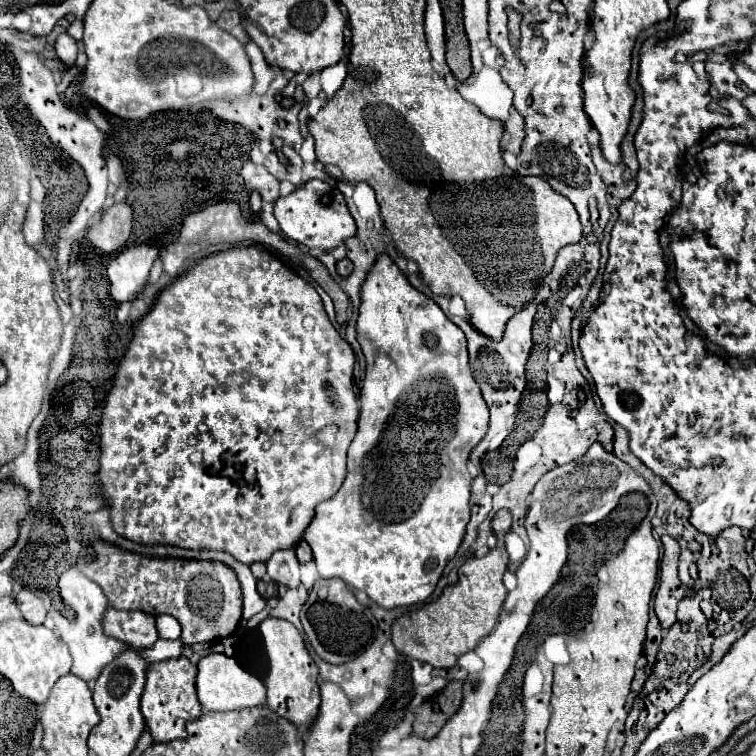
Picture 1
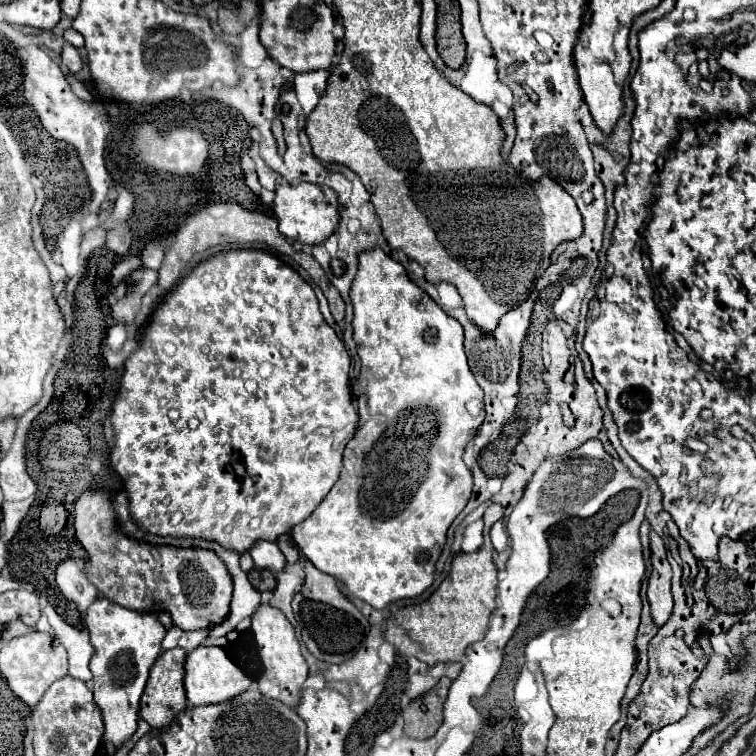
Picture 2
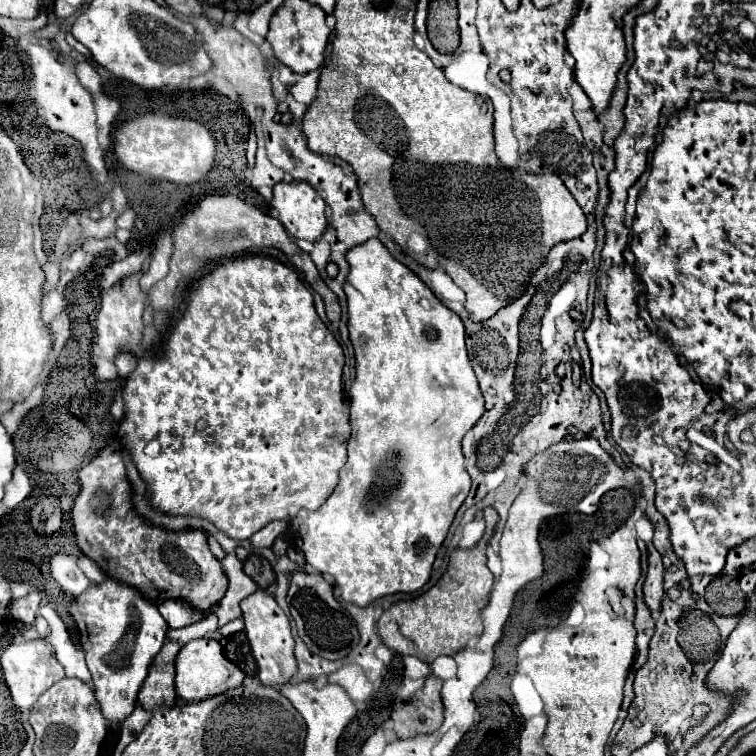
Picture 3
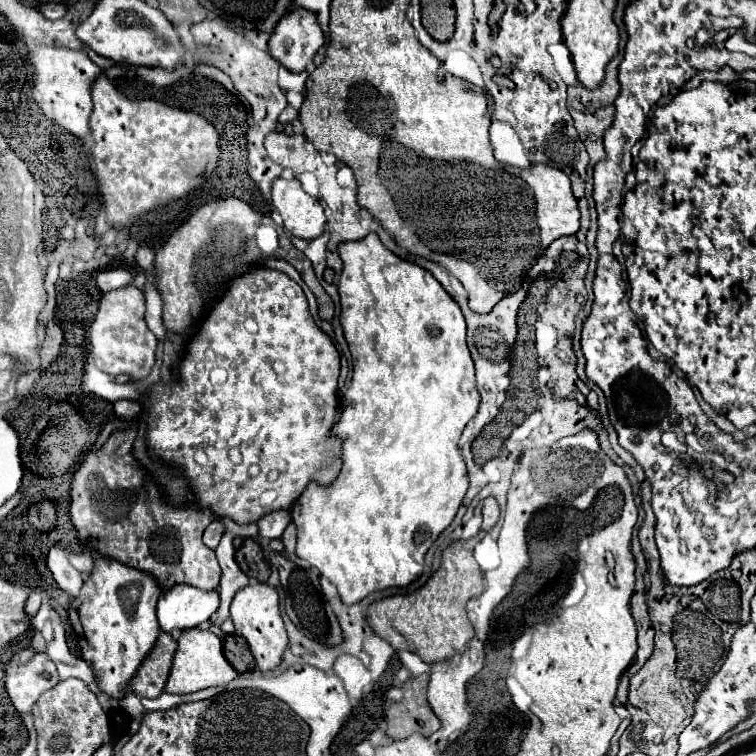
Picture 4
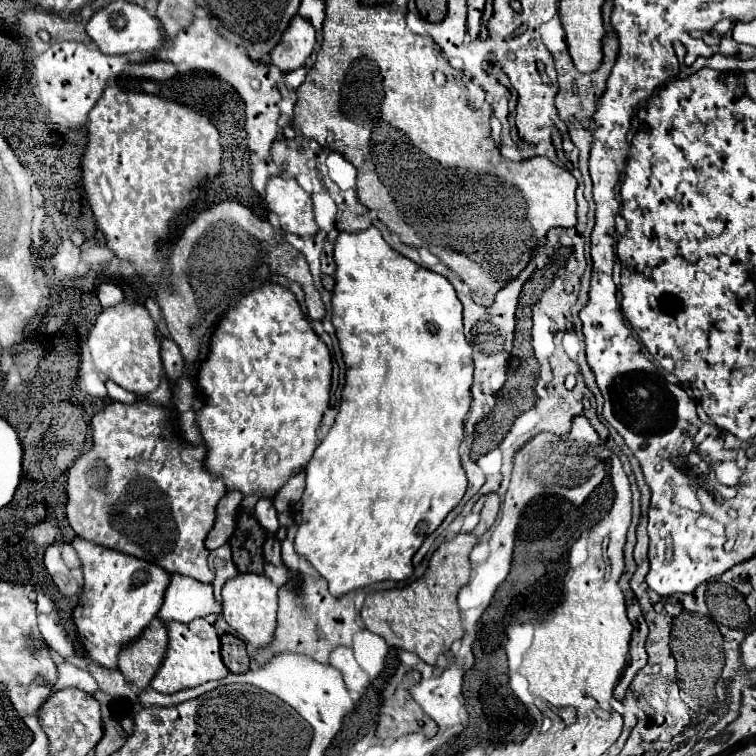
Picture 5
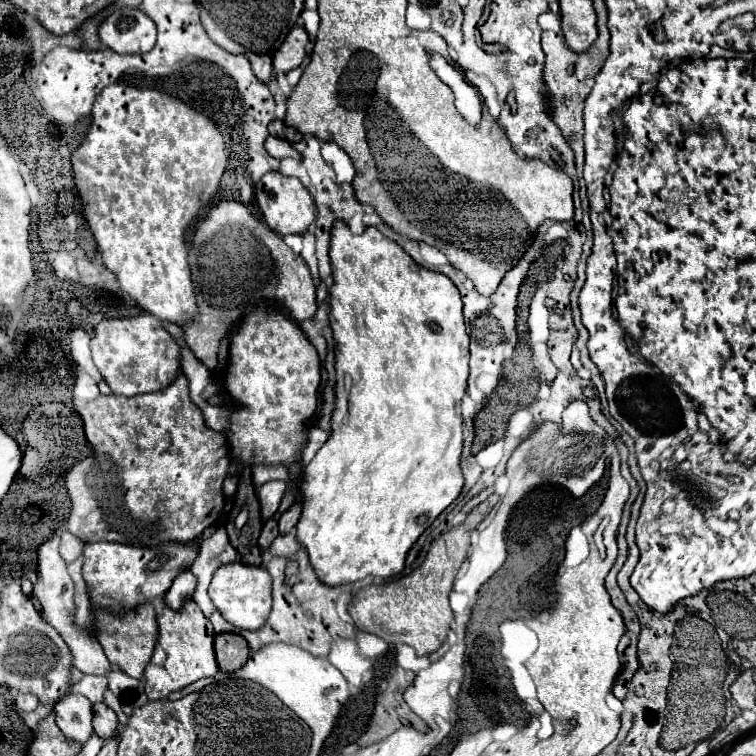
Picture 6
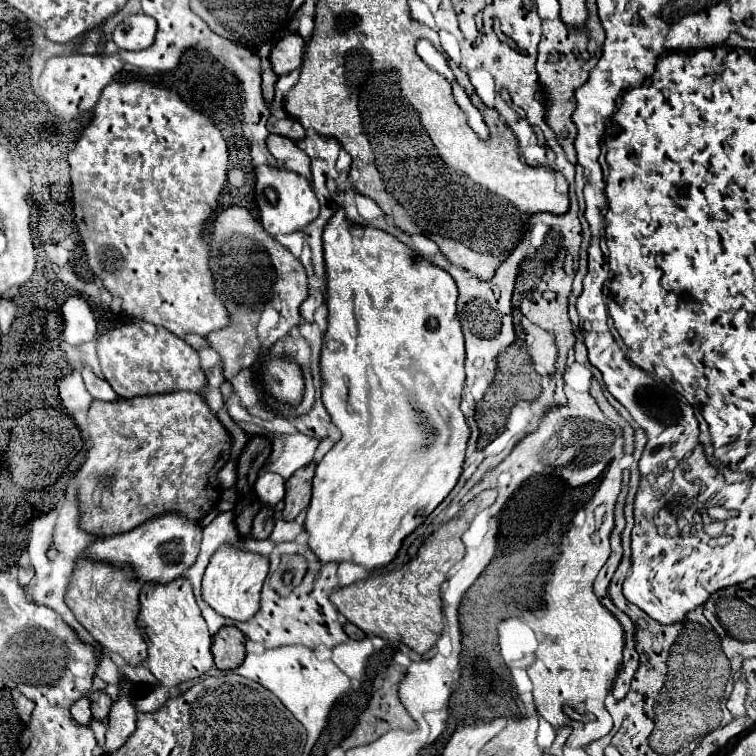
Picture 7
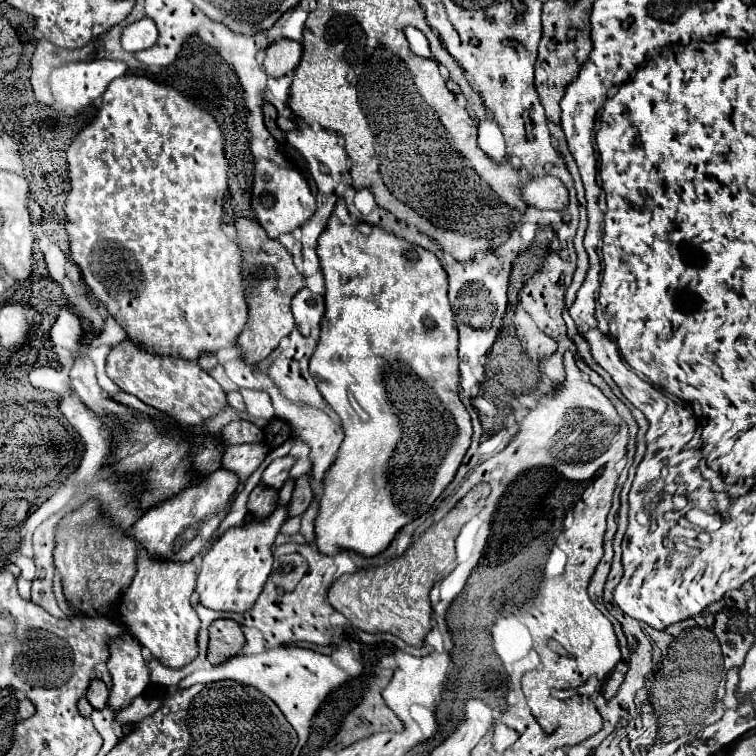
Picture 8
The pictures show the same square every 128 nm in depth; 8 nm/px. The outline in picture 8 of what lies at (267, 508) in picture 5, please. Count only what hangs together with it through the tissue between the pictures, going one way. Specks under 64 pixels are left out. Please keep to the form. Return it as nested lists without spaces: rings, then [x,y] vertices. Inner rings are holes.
[[[290,456],[274,460],[274,462],[264,470],[264,474],[262,474],[262,484],[280,490],[280,488],[286,484],[286,480],[288,480],[288,472],[290,472],[290,466],[292,466],[292,464],[294,464],[294,460],[292,460]]]

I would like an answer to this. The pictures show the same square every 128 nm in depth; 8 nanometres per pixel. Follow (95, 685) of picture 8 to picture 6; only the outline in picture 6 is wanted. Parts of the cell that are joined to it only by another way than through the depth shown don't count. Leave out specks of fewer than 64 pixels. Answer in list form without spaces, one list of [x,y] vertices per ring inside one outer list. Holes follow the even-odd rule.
[[[104,702],[94,704],[94,730],[102,740],[116,738],[120,734],[118,716],[112,708],[108,708]]]

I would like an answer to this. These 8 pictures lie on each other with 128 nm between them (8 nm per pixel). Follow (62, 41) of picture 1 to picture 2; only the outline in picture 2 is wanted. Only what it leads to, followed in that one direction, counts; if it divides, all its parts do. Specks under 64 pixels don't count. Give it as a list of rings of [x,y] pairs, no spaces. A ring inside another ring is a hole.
[[[64,42],[60,56],[62,56],[64,66],[66,66],[70,72],[80,72],[80,70],[82,70],[82,58],[80,58],[78,50],[76,50],[72,44]]]

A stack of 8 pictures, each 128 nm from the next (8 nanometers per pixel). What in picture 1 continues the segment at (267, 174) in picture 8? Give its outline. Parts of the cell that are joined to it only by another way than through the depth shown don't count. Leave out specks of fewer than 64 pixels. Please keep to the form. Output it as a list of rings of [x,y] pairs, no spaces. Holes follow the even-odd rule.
[[[308,180],[306,184],[298,186],[292,194],[278,198],[274,202],[274,216],[280,222],[280,228],[288,238],[312,250],[316,248],[316,250],[328,252],[344,244],[348,238],[356,236],[356,222],[348,212],[342,192],[338,192],[336,188],[332,188],[330,184],[322,180]]]

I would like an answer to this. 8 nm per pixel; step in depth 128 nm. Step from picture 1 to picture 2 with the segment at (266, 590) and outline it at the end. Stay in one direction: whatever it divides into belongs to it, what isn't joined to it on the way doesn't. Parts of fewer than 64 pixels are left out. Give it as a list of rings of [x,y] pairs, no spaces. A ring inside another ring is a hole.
[[[254,568],[252,572],[248,572],[248,578],[250,578],[252,586],[256,590],[260,590],[260,592],[274,590],[274,586],[276,586],[276,578],[274,578],[274,574],[270,570],[256,570]]]

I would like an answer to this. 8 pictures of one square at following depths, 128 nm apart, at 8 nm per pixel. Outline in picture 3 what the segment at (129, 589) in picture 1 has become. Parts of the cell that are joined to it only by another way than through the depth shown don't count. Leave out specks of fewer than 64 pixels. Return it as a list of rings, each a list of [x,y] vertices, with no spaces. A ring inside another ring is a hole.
[[[118,442],[106,446],[88,466],[80,470],[80,494],[76,496],[72,508],[72,524],[78,548],[84,552],[84,556],[92,558],[106,576],[136,588],[154,606],[162,604],[164,600],[182,600],[200,612],[208,612],[216,608],[218,600],[222,600],[222,596],[226,594],[226,574],[222,572],[220,560],[210,552],[206,536],[202,532],[198,530],[170,532],[154,528],[134,512],[132,488],[126,480],[122,446]]]

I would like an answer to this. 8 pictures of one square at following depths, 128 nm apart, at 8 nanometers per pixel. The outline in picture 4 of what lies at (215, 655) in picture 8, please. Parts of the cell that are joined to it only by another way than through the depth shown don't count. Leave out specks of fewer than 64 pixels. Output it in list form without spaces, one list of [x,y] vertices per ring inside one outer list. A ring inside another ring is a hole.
[[[238,634],[224,638],[224,656],[238,672],[250,672],[256,666],[254,656],[252,656],[246,640]]]

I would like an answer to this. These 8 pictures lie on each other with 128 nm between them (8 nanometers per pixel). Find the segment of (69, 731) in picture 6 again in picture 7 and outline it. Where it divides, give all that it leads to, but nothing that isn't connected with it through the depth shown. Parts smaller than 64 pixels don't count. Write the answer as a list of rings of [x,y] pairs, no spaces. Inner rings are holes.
[[[88,698],[76,700],[70,710],[72,710],[72,712],[70,712],[72,718],[74,718],[78,724],[82,724],[82,726],[88,726],[88,724],[90,724],[92,712],[90,712],[90,700],[88,700]]]

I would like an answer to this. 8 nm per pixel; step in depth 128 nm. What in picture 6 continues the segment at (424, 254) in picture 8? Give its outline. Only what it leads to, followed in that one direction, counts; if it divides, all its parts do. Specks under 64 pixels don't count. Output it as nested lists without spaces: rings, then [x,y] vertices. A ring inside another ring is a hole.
[[[340,220],[334,222],[332,242],[330,242],[330,260],[334,286],[330,288],[330,328],[336,342],[336,410],[332,414],[332,432],[326,444],[318,450],[312,462],[304,468],[300,476],[300,494],[302,494],[302,516],[296,524],[296,540],[306,548],[310,564],[326,586],[342,586],[364,580],[366,576],[392,578],[404,570],[406,554],[416,544],[420,534],[460,496],[464,478],[460,470],[462,454],[462,416],[460,400],[466,392],[468,380],[468,334],[462,320],[462,300],[458,288],[452,280],[440,272],[432,272],[416,264],[396,242],[388,240],[374,226],[366,228],[364,234],[356,236]]]

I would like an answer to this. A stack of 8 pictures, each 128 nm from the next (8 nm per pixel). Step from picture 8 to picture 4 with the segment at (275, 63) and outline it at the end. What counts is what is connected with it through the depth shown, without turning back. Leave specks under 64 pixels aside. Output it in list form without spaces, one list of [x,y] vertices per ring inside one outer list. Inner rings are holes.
[[[294,6],[276,24],[268,42],[268,52],[290,72],[304,72],[322,44],[324,34],[318,16],[306,8]]]

